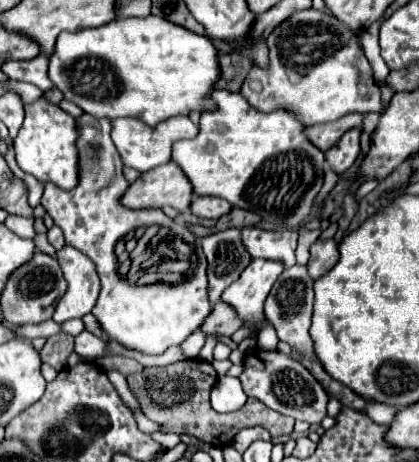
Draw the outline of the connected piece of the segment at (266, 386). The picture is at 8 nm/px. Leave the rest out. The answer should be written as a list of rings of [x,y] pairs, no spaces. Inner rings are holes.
[[[252,348],[252,352],[244,354],[244,370],[238,378],[244,386],[246,396],[258,398],[262,404],[280,412],[282,416],[304,420],[308,424],[320,424],[322,418],[326,416],[328,394],[302,364],[298,364],[280,350],[266,352],[260,348]]]

